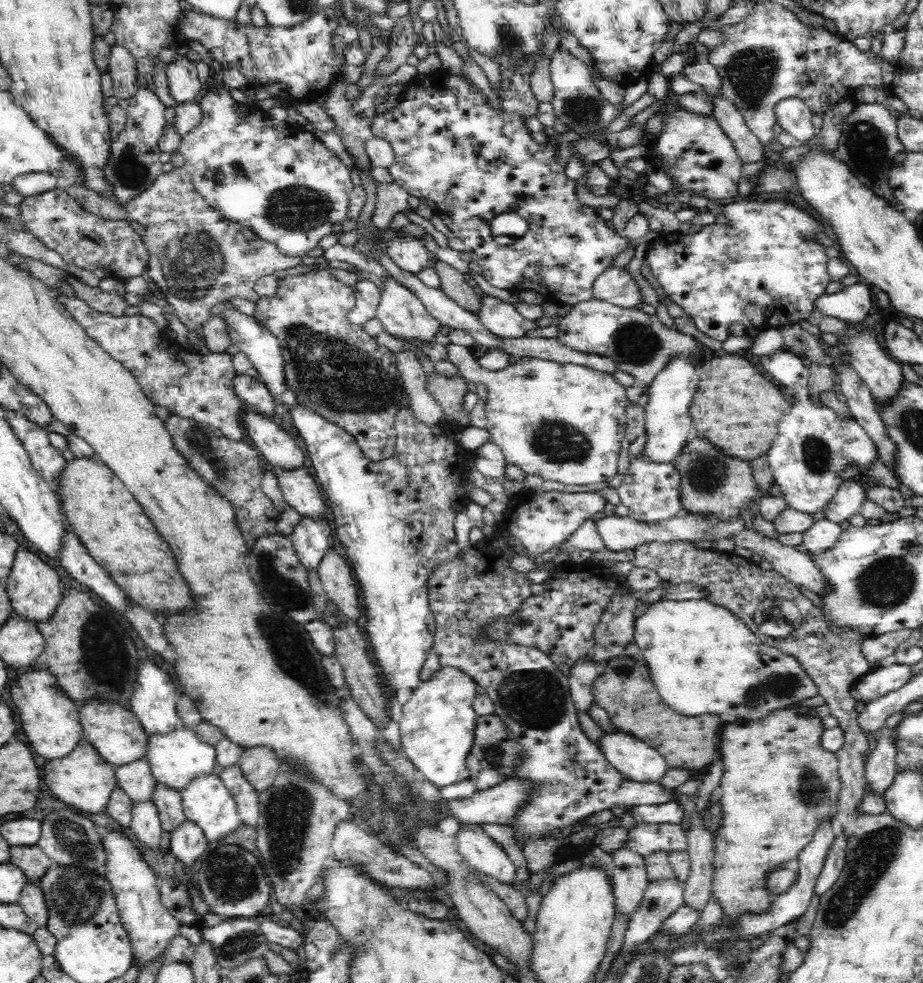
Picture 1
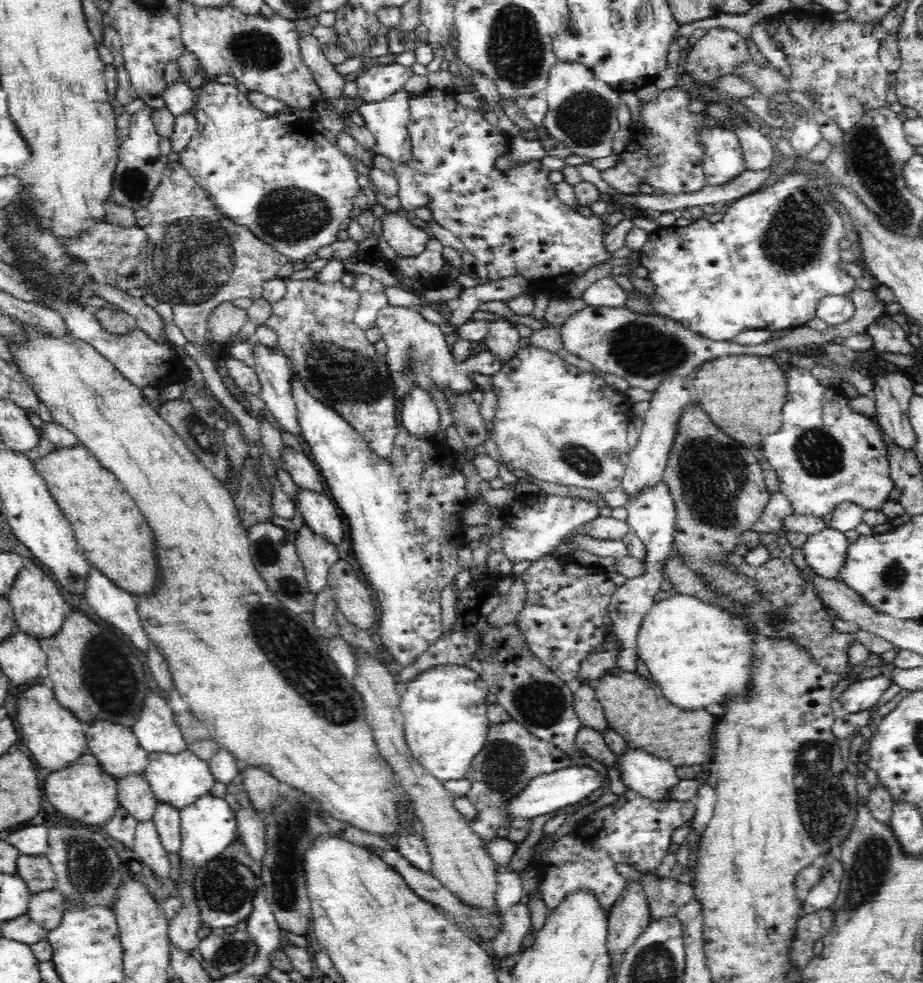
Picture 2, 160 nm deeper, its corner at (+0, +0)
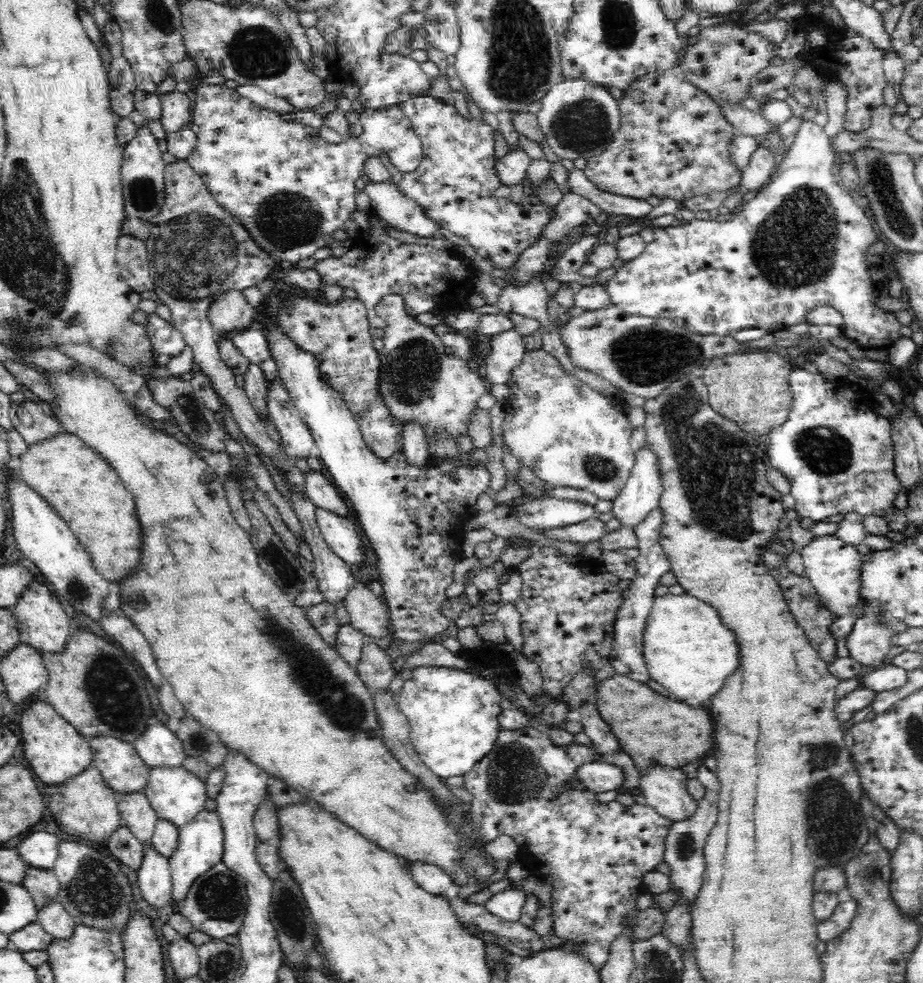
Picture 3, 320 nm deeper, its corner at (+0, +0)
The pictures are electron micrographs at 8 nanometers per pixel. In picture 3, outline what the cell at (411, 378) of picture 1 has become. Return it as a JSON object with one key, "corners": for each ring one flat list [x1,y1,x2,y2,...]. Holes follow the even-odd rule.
{"corners":[[415,422,404,424,400,437,406,462,413,463,414,466,423,466,424,463,432,462,425,430,419,424]]}

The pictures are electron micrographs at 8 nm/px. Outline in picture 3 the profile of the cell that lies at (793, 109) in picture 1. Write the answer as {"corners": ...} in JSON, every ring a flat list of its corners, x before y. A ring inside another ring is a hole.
{"corners":[[812,119,802,121,799,129,795,132,790,144,789,151,785,153,783,160,777,165,770,181,758,192,756,196,742,206,738,214,732,216,728,222,716,222,714,220,692,220,680,226,652,227,644,226,640,230,640,237,644,240,645,250,634,260,626,261,617,268,616,273,604,285,610,295,610,302,625,312,636,317,668,318,669,320,683,324,690,332,698,334,715,334,718,336,733,335,738,330,746,328,764,328,769,332,788,329,789,326,806,323,806,316,818,306,832,306,844,317,842,331,846,338,857,342,861,350,885,350,889,349,894,342,902,338,900,329,903,327,898,318,892,312,885,312,879,308,878,294,883,290,876,288,875,281,870,277,871,265,866,263,869,248,879,242,882,237,876,225,866,212,853,200,853,195,844,192,837,182,836,155,830,147,830,137,826,131,816,125]]}

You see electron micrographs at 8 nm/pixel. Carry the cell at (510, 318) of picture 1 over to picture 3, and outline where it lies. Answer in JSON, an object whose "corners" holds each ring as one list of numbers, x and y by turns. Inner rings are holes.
{"corners":[[515,328,502,331,493,335,490,346,484,360,487,368,484,379,488,384,507,384,511,371,522,362,527,351,522,336]]}

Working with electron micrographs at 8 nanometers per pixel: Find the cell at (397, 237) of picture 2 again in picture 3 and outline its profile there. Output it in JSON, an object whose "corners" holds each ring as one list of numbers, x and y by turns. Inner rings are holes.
{"corners":[[368,180,365,193,370,198,373,211,391,228,422,238,433,237,437,232,438,224,424,214,418,202,403,197,393,181,381,184]]}

